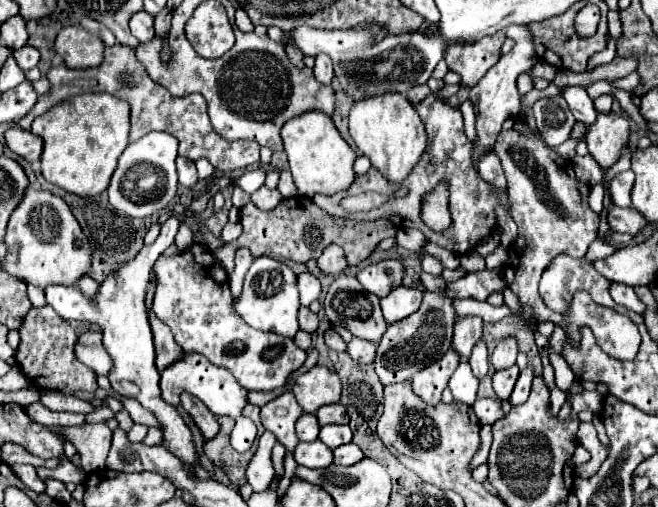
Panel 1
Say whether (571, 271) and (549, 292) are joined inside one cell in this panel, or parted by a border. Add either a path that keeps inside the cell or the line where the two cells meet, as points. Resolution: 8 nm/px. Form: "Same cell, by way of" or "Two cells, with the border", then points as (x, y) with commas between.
Same cell, by way of (557, 279)

